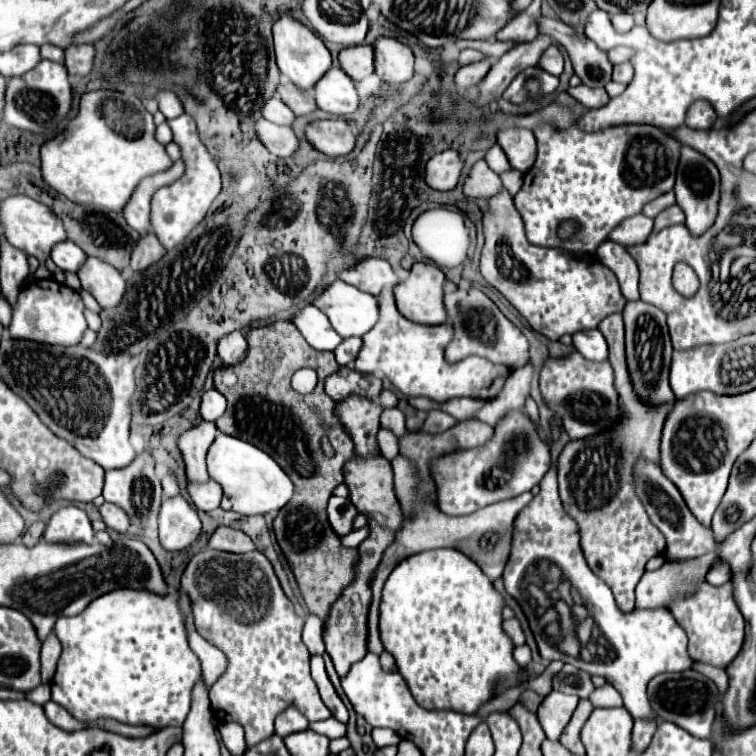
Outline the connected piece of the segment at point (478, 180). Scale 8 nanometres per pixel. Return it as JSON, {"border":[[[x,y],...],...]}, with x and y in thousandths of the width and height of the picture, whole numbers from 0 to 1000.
{"border":[[[632,212],[616,238],[614,238],[614,257],[616,259],[627,259],[627,262],[651,262],[664,251],[664,238],[656,228],[651,228],[646,222],[646,217],[640,212]]]}

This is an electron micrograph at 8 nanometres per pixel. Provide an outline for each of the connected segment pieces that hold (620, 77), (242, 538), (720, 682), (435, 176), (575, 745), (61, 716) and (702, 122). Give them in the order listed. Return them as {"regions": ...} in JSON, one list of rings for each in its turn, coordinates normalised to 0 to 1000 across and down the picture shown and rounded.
{"regions":[[[[828,82],[828,85],[817,85],[812,87],[812,98],[810,98],[810,106],[815,108],[823,108],[823,111],[831,111],[836,106],[836,85]]],[[[291,696],[275,714],[275,722],[283,728],[296,728],[296,730],[331,730],[339,722],[333,720],[333,714],[317,704],[317,701],[307,701],[299,696]]],[[[921,876],[915,884],[921,889],[926,889],[926,892],[931,892],[931,894],[937,894],[952,910],[952,918],[958,918],[963,913],[963,892],[960,892],[960,886],[939,881],[939,878],[926,878],[926,876]]],[[[587,198],[566,212],[561,238],[574,251],[598,251],[611,228],[611,212],[603,198]]],[[[765,931],[765,937],[757,944],[757,952],[751,955],[751,960],[746,963],[746,968],[741,974],[741,984],[749,987],[759,997],[772,997],[772,987],[767,981],[770,960],[772,960],[772,937],[767,937],[767,931]]],[[[63,929],[63,931],[58,931],[58,942],[61,942],[61,950],[69,955],[69,958],[74,958],[74,960],[79,960],[82,966],[106,966],[106,963],[114,963],[116,958],[108,958],[108,955],[103,955],[103,952],[98,952],[82,934],[77,934],[74,929]]],[[[921,132],[921,138],[915,138],[910,143],[910,151],[907,151],[910,169],[934,172],[934,169],[942,169],[944,161],[947,161],[947,146],[942,140],[937,140],[934,132]]]]}

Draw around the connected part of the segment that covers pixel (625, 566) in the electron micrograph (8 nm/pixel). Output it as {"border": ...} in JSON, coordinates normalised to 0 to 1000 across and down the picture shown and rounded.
{"border":[[[810,415],[799,421],[791,431],[791,437],[799,442],[804,452],[804,476],[812,487],[812,508],[815,519],[820,524],[820,540],[825,540],[825,556],[820,561],[810,561],[804,571],[791,571],[788,577],[778,577],[772,582],[754,582],[741,603],[738,603],[738,648],[741,648],[741,661],[746,667],[746,675],[765,690],[767,696],[767,720],[775,735],[775,743],[780,754],[796,765],[804,778],[810,780],[815,799],[823,810],[836,810],[839,804],[839,778],[847,770],[852,759],[852,749],[862,735],[870,735],[878,730],[881,714],[873,706],[873,701],[860,690],[847,659],[841,656],[836,646],[836,619],[841,608],[854,606],[862,608],[865,614],[873,611],[873,577],[876,577],[876,563],[884,550],[884,537],[868,540],[868,545],[857,545],[847,529],[841,529],[841,519],[836,519],[836,505],[831,503],[831,484],[828,484],[828,468],[825,468],[825,426],[823,415]]]}

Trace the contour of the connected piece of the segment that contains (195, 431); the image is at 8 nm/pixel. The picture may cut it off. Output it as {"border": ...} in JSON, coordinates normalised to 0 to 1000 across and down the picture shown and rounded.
{"border":[[[265,558],[262,563],[246,569],[235,579],[235,595],[241,598],[241,608],[246,616],[246,630],[254,638],[272,638],[272,598],[286,579],[286,561],[283,558]]]}

